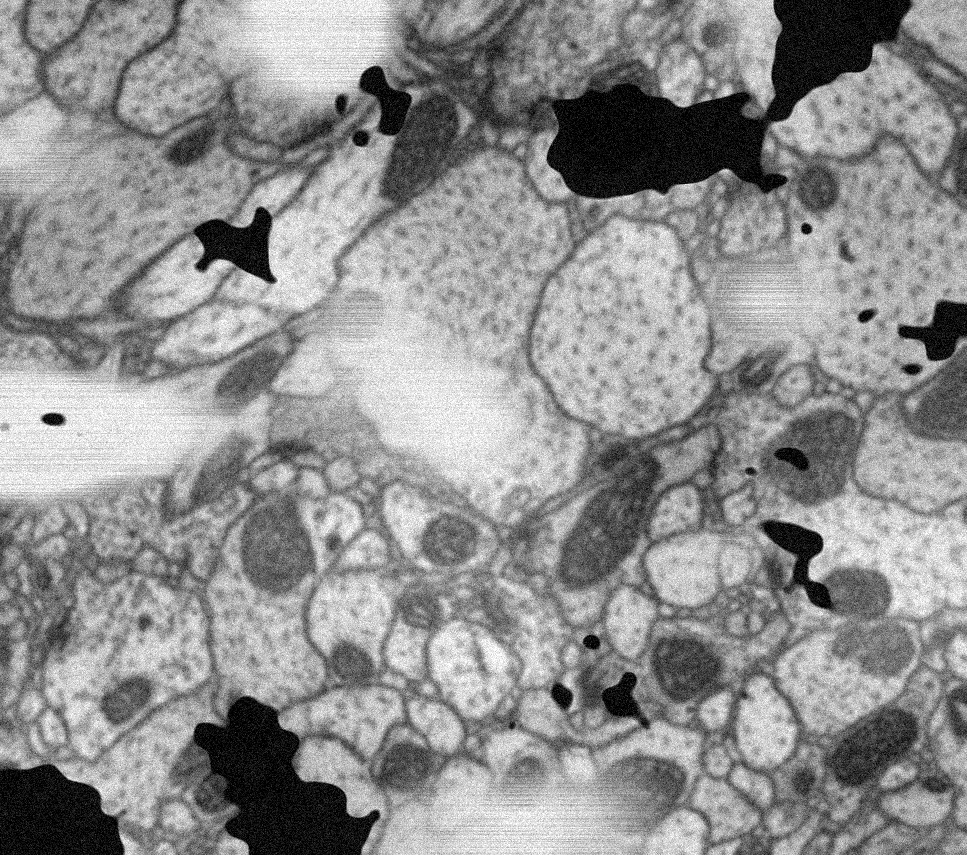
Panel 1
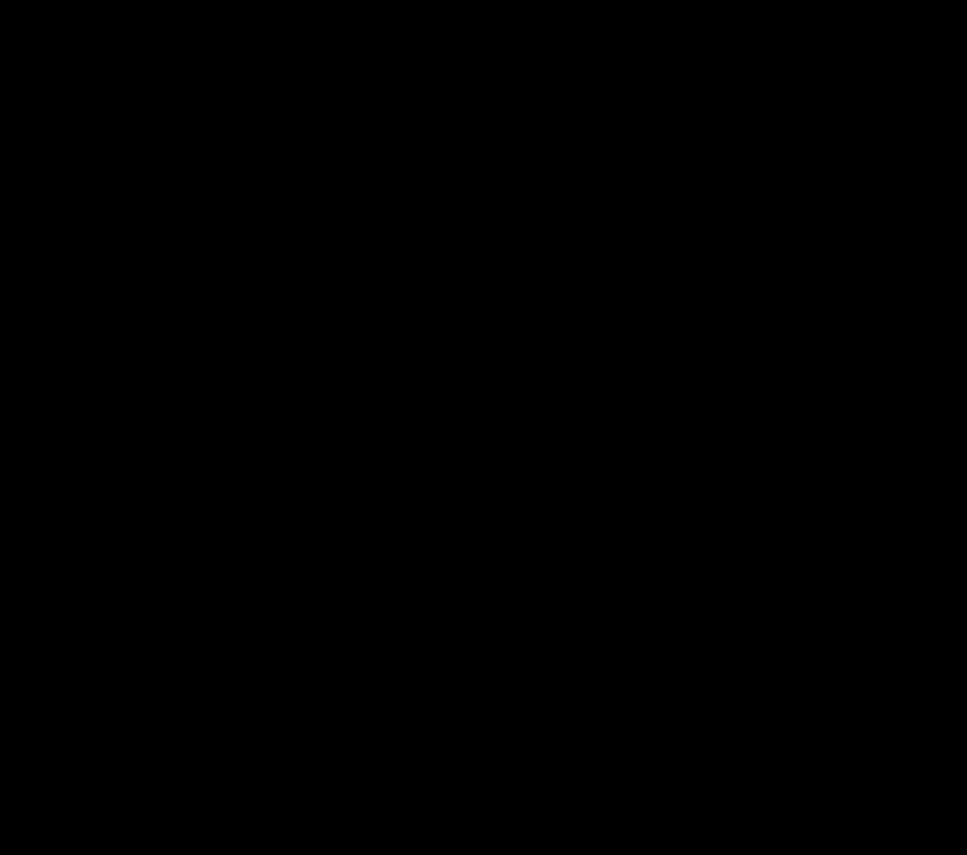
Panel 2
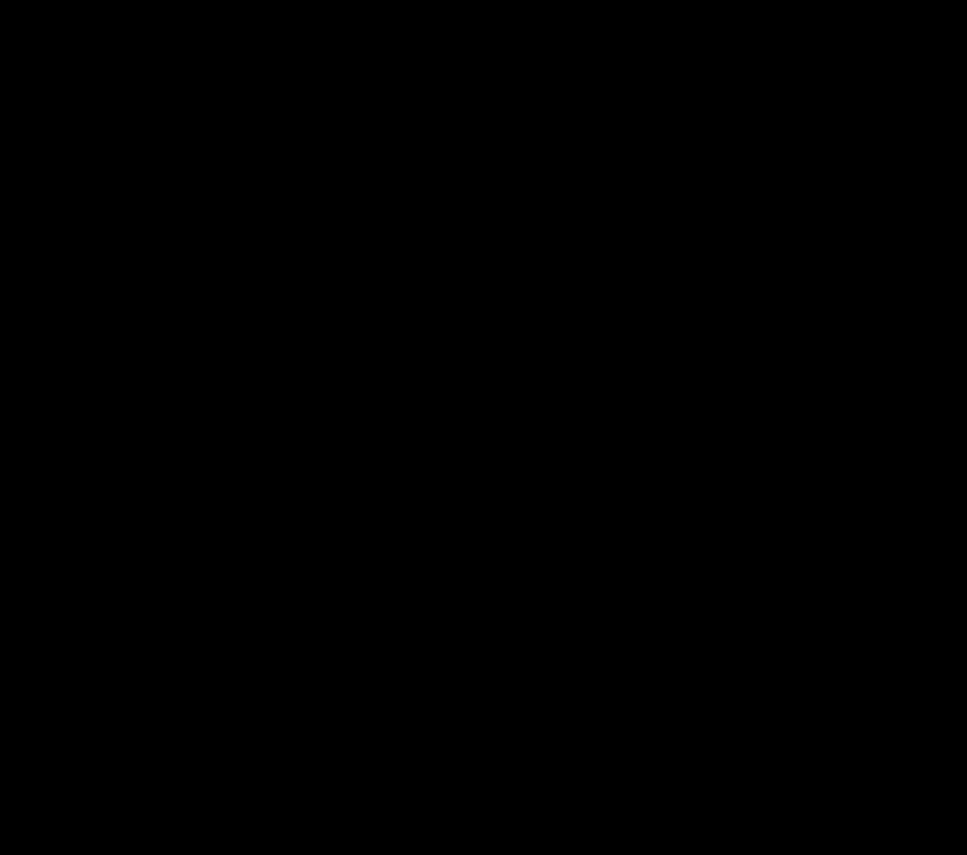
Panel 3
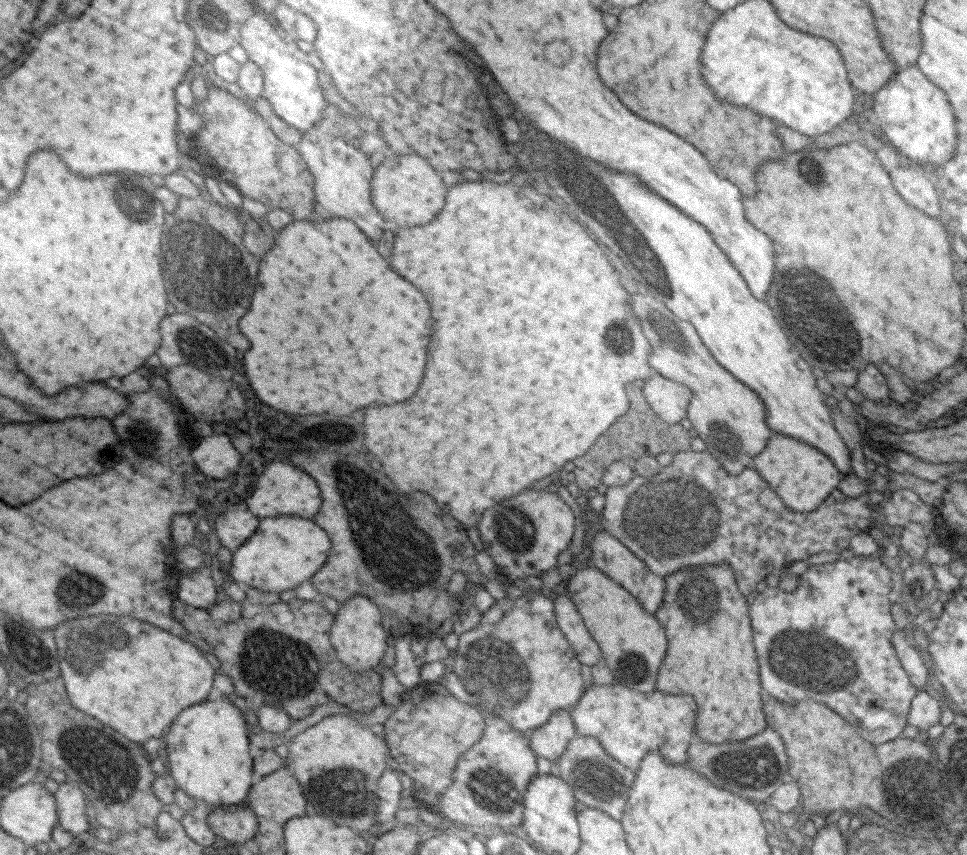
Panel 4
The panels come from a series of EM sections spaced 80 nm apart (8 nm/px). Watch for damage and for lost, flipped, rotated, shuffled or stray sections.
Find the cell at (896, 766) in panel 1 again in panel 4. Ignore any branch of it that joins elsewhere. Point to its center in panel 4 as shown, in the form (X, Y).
(71, 806)

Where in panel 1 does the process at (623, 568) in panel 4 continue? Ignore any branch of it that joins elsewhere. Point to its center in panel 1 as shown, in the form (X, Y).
(369, 550)

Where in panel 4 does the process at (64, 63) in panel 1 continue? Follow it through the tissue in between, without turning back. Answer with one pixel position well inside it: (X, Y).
(839, 15)

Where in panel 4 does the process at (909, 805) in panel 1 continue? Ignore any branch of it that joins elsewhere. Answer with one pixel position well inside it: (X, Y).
(29, 813)

